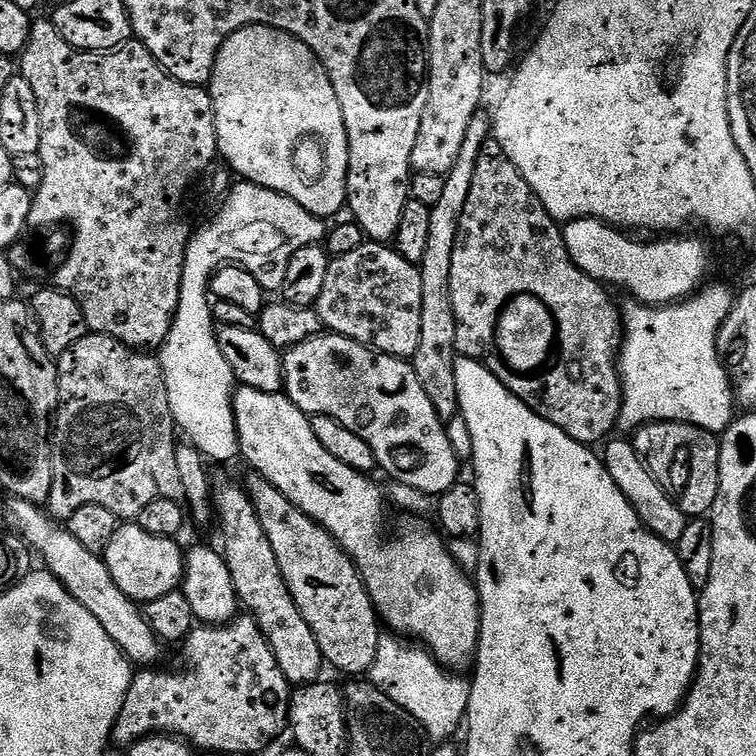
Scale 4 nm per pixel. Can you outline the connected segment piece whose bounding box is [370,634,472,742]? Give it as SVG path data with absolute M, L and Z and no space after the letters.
M384 634L378 642L378 654L372 663L370 682L382 690L390 702L410 713L433 741L448 742L459 728L461 731L468 714L472 686L465 677L463 680L460 676L463 675L439 664L436 657L423 647L399 635Z

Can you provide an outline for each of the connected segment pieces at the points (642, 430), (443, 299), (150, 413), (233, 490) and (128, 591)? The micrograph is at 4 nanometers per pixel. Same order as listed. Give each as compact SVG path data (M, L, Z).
M659 420L653 424L641 424L635 429L631 441L656 481L689 518L704 518L711 513L718 498L720 481L720 441L717 433L707 432L693 424Z
M477 114L466 126L466 139L462 142L462 150L458 150L458 162L444 177L442 198L434 202L430 214L430 239L427 240L426 254L422 254L422 262L418 265L422 274L422 335L418 341L418 350L410 361L414 374L418 374L418 382L422 382L422 390L434 402L434 410L438 410L440 419L447 422L458 415L458 382L454 382L454 366L458 359L456 351L456 311L452 301L452 283L450 282L450 262L454 262L456 239L460 229L460 219L466 206L466 198L470 194L470 182L474 182L474 170L478 166L482 146L492 136L492 122L487 115Z
M94 332L63 352L56 369L60 375L60 406L54 413L51 434L52 481L47 511L60 522L66 522L82 506L106 506L117 518L135 518L158 498L177 499L182 492L174 466L178 429L170 414L159 359L118 342L118 338Z
M220 483L215 485L212 502L215 519L220 519L220 540L224 543L222 555L226 570L230 570L230 579L234 581L239 607L252 616L262 630L289 685L317 683L321 679L320 671L326 668L324 655L318 646L318 638L314 638L314 630L310 630L310 626L302 618L286 586L286 578L282 578L274 546L270 546L270 538L266 538L266 530L262 530L254 502L241 485L239 488L236 484Z
M134 522L121 523L114 538L110 538L110 546L106 546L102 554L110 578L114 578L114 586L118 586L118 590L122 590L122 594L126 594L128 599L137 602L162 598L162 594L177 591L184 578L186 552L176 543L170 536L146 534L146 530L142 530Z

